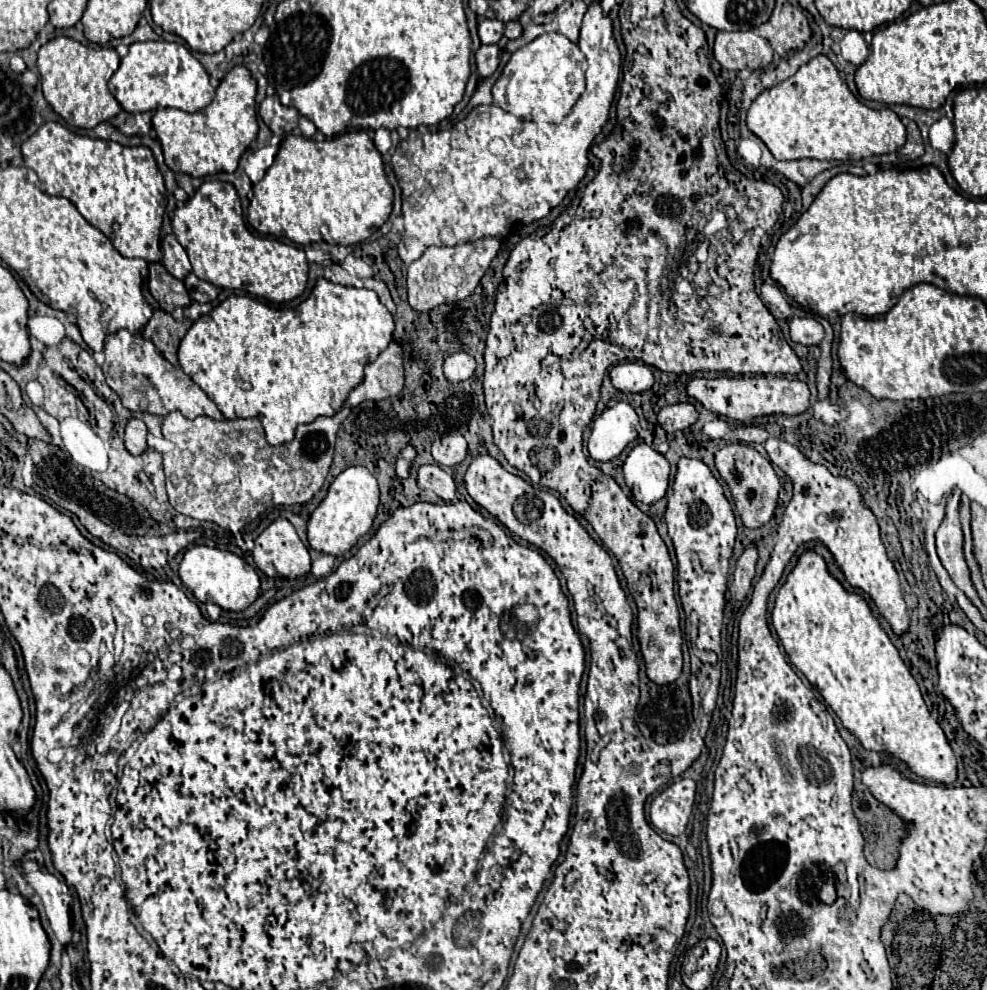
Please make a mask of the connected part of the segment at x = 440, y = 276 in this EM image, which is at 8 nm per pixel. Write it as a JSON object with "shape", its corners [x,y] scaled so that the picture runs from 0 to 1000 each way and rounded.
{"shape":[[[492,239],[464,249],[434,249],[424,264],[413,268],[413,306],[421,314],[434,314],[436,310],[444,310],[448,306],[458,308],[468,304],[482,292],[507,247],[509,241]]]}

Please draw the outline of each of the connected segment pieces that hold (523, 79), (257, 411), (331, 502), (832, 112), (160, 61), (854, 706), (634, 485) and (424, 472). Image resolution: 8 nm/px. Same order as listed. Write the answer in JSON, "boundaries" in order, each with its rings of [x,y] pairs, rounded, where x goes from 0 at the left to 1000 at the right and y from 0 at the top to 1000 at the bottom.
{"boundaries":[[[[553,33],[519,54],[507,80],[498,88],[501,102],[515,114],[541,122],[541,124],[565,124],[569,122],[592,94],[594,58],[584,43],[565,33]]],[[[322,282],[316,298],[304,306],[302,312],[282,312],[276,310],[272,306],[265,306],[261,302],[249,300],[249,298],[237,298],[231,300],[227,306],[223,306],[221,310],[217,310],[211,318],[205,318],[193,332],[190,336],[184,340],[182,344],[182,353],[180,353],[180,365],[184,375],[195,381],[195,385],[221,409],[221,413],[225,415],[225,419],[229,423],[241,423],[241,421],[261,421],[267,429],[270,435],[270,443],[274,449],[286,449],[298,443],[298,435],[302,429],[308,427],[316,427],[320,421],[328,419],[328,421],[338,421],[342,415],[347,415],[353,399],[357,393],[361,393],[367,383],[369,383],[369,371],[373,367],[377,367],[395,346],[397,346],[397,336],[399,336],[399,321],[398,318],[383,304],[383,298],[375,292],[361,292],[361,290],[349,290],[349,288],[340,288],[334,286],[330,282]]],[[[353,472],[334,490],[330,504],[320,512],[312,526],[312,548],[318,557],[347,563],[353,559],[379,528],[383,514],[383,488],[371,472]]],[[[829,56],[813,66],[806,76],[800,80],[772,92],[758,110],[758,130],[774,142],[780,155],[788,163],[802,163],[802,161],[847,161],[847,163],[861,163],[861,161],[875,161],[881,157],[896,157],[904,155],[914,144],[918,144],[918,130],[912,118],[904,110],[881,110],[871,104],[857,84],[851,80],[849,70],[837,56]]],[[[170,41],[134,43],[130,56],[124,58],[120,72],[109,82],[109,88],[130,114],[146,114],[162,108],[199,114],[217,100],[217,88],[203,62],[186,45]]],[[[827,557],[813,559],[806,573],[798,579],[786,601],[782,631],[802,672],[815,680],[815,684],[851,724],[853,732],[865,740],[877,757],[900,759],[908,763],[920,771],[926,783],[940,789],[954,793],[965,793],[969,789],[969,765],[965,755],[960,753],[950,728],[942,722],[930,690],[912,666],[910,656],[886,623],[877,605],[865,597],[859,597],[847,583],[843,583],[837,565]]],[[[648,447],[640,452],[632,466],[632,486],[642,504],[661,510],[675,500],[679,486],[679,468],[665,454]]],[[[428,470],[424,474],[424,490],[430,496],[438,496],[450,506],[458,506],[462,502],[462,488],[460,484],[446,474],[444,470]]]]}

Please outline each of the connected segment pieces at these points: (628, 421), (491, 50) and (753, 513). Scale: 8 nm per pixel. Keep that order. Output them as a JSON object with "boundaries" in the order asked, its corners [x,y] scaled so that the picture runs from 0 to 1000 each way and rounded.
{"boundaries":[[[[628,405],[622,411],[614,411],[600,427],[596,458],[604,466],[618,466],[646,441],[646,435],[646,419],[636,407]]],[[[488,45],[482,56],[482,68],[484,68],[484,74],[488,80],[494,80],[503,70],[505,70],[505,64],[507,64],[507,47],[505,45]]],[[[740,447],[732,454],[727,454],[723,466],[725,466],[727,478],[740,492],[740,498],[744,502],[744,510],[746,510],[746,516],[748,516],[752,528],[762,534],[778,528],[784,520],[784,514],[788,508],[788,498],[790,498],[790,486],[782,474],[782,468],[776,462],[772,462],[766,454],[752,449],[752,447]]]]}

